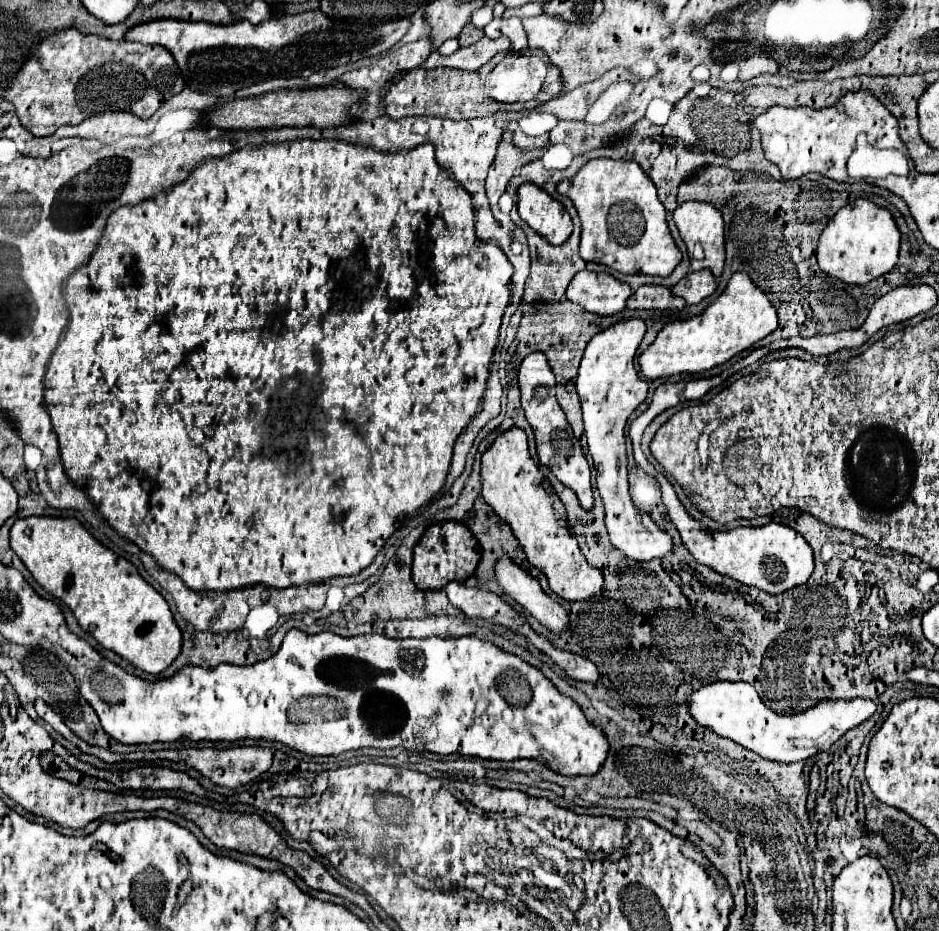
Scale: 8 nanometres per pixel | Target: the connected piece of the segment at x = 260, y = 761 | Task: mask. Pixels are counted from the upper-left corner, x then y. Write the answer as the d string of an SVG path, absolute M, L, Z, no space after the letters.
M238 746L228 750L188 750L188 764L218 786L238 788L256 780L272 764L272 750Z

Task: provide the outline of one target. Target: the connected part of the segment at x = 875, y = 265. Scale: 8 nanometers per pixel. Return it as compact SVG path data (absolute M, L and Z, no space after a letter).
M858 198L836 212L820 234L816 258L822 272L832 278L838 278L846 284L864 286L870 280L876 280L882 274L888 274L898 260L900 232L892 214L884 208L878 208L870 200Z

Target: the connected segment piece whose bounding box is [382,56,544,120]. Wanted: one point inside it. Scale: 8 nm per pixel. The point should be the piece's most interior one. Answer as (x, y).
(447, 92)

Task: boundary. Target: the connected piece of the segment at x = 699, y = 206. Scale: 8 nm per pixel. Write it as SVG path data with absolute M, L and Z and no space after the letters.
M684 202L674 210L674 222L688 248L692 270L710 270L716 278L720 278L724 268L724 258L726 258L722 212L706 202Z

